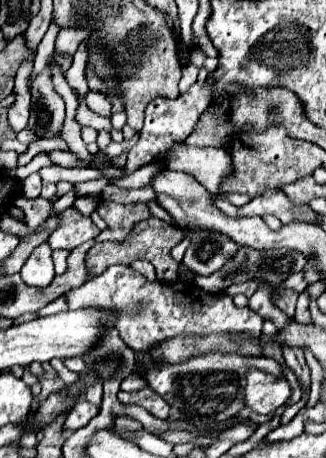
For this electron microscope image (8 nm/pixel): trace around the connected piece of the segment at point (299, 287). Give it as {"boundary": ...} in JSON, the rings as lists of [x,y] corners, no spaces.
{"boundary":[[[298,272],[298,274],[294,274],[294,276],[290,276],[288,280],[284,280],[280,286],[278,286],[278,292],[282,292],[284,288],[286,290],[294,290],[294,292],[302,292],[304,288],[308,286],[308,282],[304,280],[304,272]]]}

